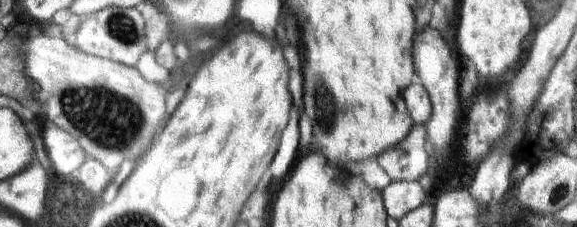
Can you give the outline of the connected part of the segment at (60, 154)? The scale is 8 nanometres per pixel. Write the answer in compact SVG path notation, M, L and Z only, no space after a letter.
M51 124L44 125L44 147L51 165L62 175L72 173L84 163L84 151L70 133Z

